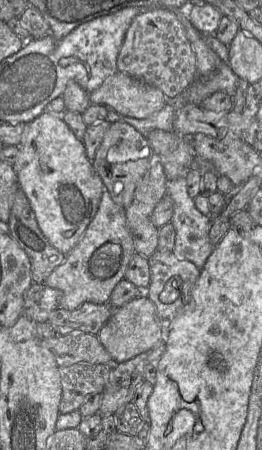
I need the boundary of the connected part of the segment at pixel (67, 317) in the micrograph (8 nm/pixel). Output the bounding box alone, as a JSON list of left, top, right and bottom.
[47,302,113,335]

